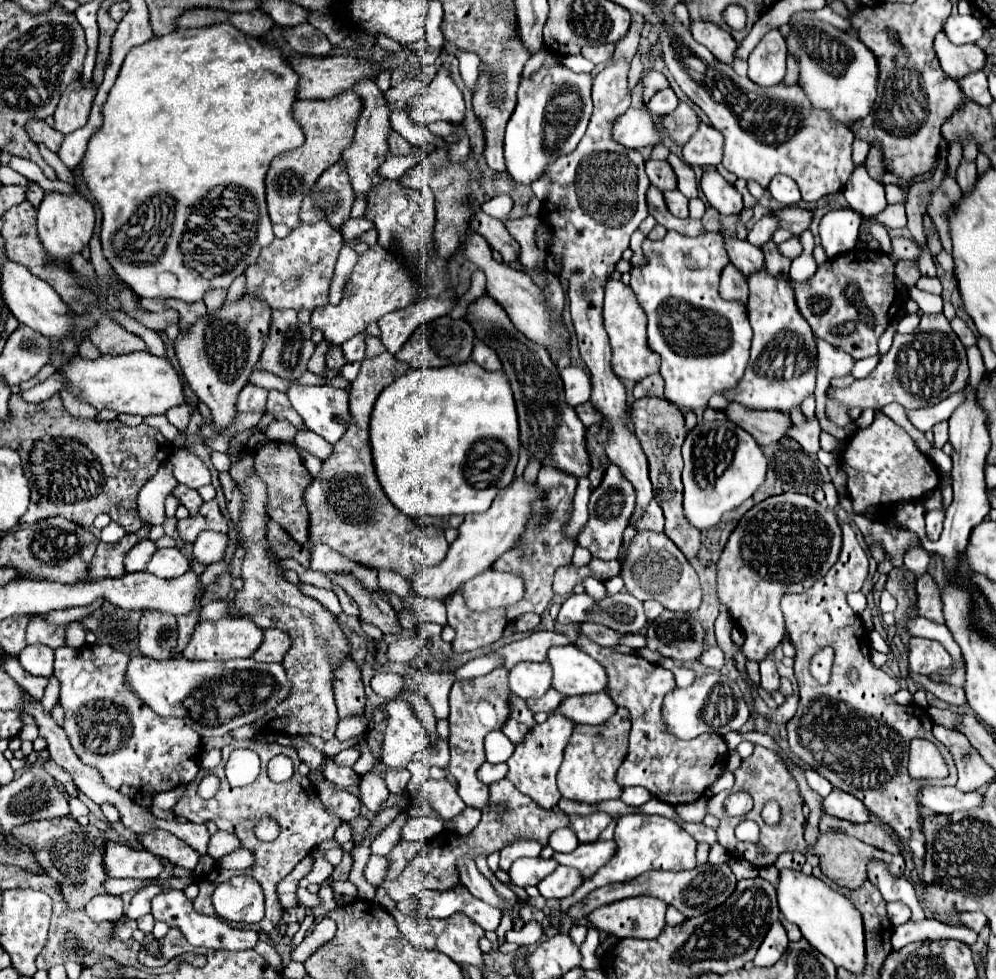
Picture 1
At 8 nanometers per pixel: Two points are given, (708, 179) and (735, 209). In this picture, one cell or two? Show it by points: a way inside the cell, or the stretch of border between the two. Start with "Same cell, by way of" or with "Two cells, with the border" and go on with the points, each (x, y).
Same cell, by way of (724, 205)

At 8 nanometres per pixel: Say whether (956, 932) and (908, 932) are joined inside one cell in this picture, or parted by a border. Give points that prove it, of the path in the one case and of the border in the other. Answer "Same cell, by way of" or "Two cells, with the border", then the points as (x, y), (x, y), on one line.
Same cell, by way of (932, 930)

